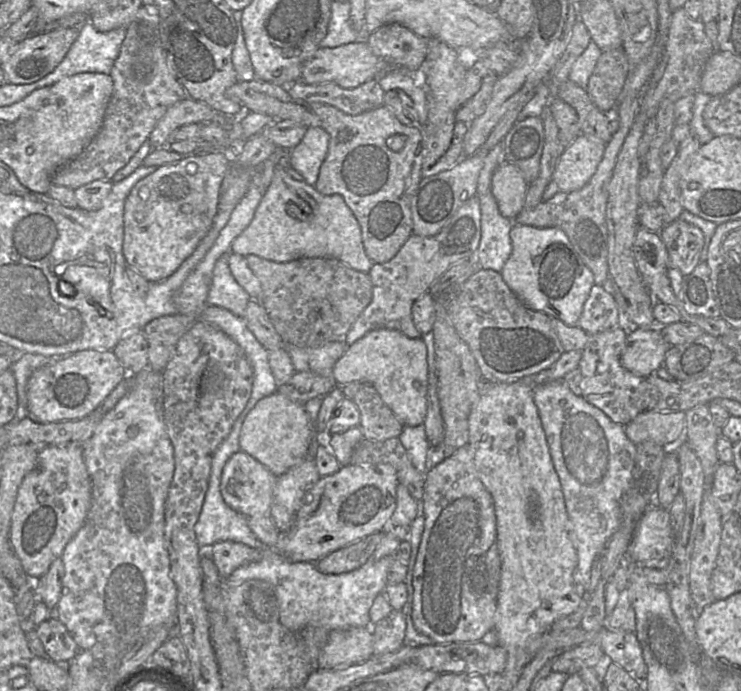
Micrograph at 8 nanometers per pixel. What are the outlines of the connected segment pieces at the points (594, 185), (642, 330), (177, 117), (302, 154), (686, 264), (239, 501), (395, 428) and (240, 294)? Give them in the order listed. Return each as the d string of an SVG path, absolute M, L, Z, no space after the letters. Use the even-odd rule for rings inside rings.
M640 95L621 98L616 105L619 129L606 144L603 158L589 182L580 190L573 192L559 191L550 200L542 201L532 209L523 208L513 223L537 228L556 227L562 229L582 261L594 275L596 285L607 285L608 272L608 238L606 228L606 208L608 187L613 176L618 154L628 135L630 128L639 111Z
M658 325L633 328L626 337L621 366L635 375L648 377L663 366L669 348Z
M186 97L167 109L151 132L148 141L154 149L167 147L169 136L177 128L192 123L231 123L227 122L225 117L231 116L224 116L208 105Z
M309 127L302 141L289 154L289 166L298 171L304 182L315 186L320 168L328 153L329 134L320 127Z
M678 219L660 231L672 266L682 276L688 276L701 262L704 234L698 227Z
M239 450L223 467L220 492L225 503L247 518L269 515L276 476L251 455Z
M352 382L342 386L343 394L357 407L363 439L385 441L398 437L404 425L384 404L376 389L365 382Z
M228 255L221 256L213 269L207 304L225 308L243 318L250 300L249 294L237 283L230 271Z

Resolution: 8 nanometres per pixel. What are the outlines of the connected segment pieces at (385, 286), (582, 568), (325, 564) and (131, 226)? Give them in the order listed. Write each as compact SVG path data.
M477 196L462 205L448 223L434 236L412 234L398 253L388 262L373 264L368 275L372 283L372 299L344 337L347 346L374 329L397 330L411 339L422 338L412 319L412 305L449 267L474 259L481 239L481 210Z
M564 379L536 387L533 398L540 415L551 459L560 480L566 511L573 526L578 558L574 571L574 583L586 590L590 583L594 560L621 525L620 501L632 483L636 444L627 437L624 426L613 422L603 411L588 403L582 396L575 395Z
M383 531L368 535L356 542L329 553L315 563L323 574L342 574L361 567L374 553Z
M210 150L159 166L139 180L124 203L123 255L127 266L151 283L171 276L210 230L221 183L231 163L222 150Z

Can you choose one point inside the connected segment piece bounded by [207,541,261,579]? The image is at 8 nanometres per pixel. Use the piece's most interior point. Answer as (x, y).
(227, 556)

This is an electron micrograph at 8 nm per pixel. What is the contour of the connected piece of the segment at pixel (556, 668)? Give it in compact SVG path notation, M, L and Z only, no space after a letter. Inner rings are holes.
M595 644L573 647L561 652L553 661L552 672L577 674L583 668L594 668L603 657L603 650Z

